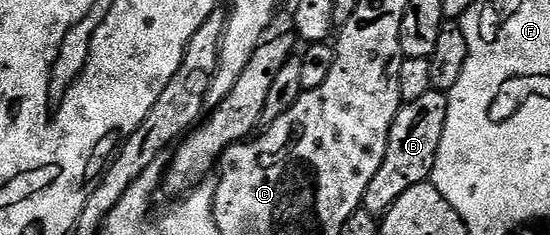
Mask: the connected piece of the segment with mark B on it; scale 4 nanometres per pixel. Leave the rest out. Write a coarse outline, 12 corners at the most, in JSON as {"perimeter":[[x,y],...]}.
{"perimeter":[[447,93],[403,103],[362,207],[385,216],[433,177]]}

